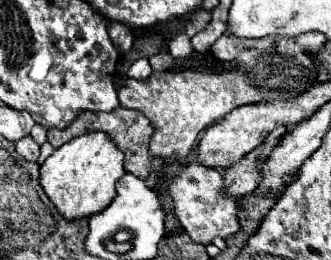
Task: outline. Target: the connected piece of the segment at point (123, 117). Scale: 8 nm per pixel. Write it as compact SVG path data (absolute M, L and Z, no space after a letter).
M118 106L111 112L83 112L81 116L77 116L77 120L73 124L69 124L69 128L63 128L63 130L57 130L57 128L51 128L47 132L47 142L53 146L53 148L59 148L63 146L65 142L69 142L71 138L79 136L79 134L87 134L87 132L105 132L115 144L117 148L121 148L121 152L125 154L125 172L145 180L149 178L151 174L151 152L149 152L149 140L155 132L153 124L137 110L127 110L122 106Z

